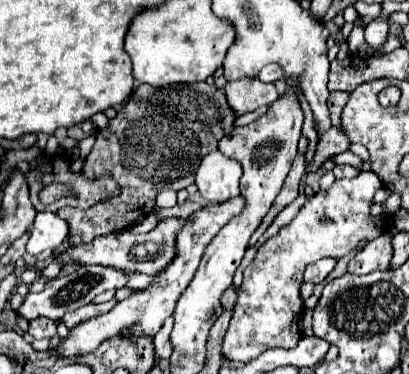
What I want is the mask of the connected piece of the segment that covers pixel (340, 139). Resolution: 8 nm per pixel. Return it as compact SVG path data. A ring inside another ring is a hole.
M331 127L331 131L327 131L327 135L323 135L323 139L319 139L317 151L315 151L315 161L313 161L313 165L307 165L307 171L319 169L329 157L347 151L349 145L351 145L351 141L349 141L347 133L341 127Z

